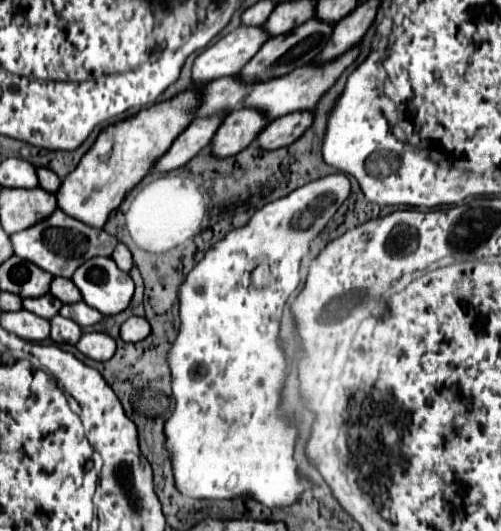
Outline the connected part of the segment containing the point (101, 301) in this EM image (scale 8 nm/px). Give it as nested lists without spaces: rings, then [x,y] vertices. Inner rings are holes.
[[[95,257],[83,263],[73,283],[79,287],[83,301],[103,315],[117,315],[127,309],[133,297],[133,279],[129,273],[119,271],[109,257]]]

